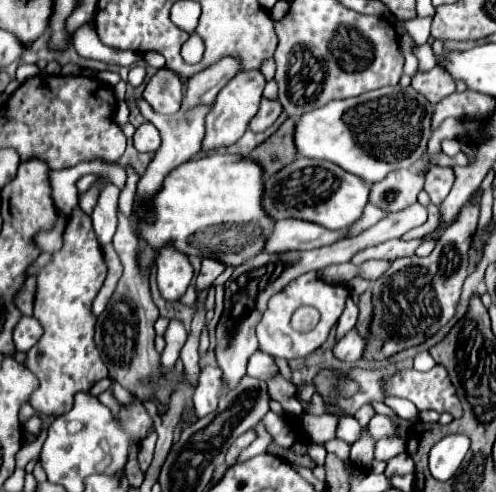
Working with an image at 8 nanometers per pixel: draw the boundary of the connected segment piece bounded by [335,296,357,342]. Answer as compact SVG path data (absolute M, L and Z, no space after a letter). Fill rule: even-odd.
M349 296L347 304L345 304L345 310L343 310L343 314L339 318L339 324L337 324L337 336L335 336L335 340L339 342L355 326L355 322L357 322L357 306L355 306L353 298Z

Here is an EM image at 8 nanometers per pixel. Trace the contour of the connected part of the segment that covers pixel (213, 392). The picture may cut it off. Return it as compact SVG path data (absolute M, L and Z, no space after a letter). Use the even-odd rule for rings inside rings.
M205 366L201 370L199 384L197 384L197 390L193 396L195 412L199 418L203 418L205 414L209 414L217 408L219 388L221 388L221 370L217 366Z

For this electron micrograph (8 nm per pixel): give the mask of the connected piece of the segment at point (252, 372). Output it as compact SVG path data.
M255 352L251 358L249 358L249 364L247 364L247 374L251 378L259 378L263 382L271 380L275 374L279 374L279 368L275 364L275 358L265 354L265 352Z

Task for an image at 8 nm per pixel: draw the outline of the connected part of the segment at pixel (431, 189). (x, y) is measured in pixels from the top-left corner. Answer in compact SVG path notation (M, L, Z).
M433 166L427 172L427 176L425 176L425 192L429 194L429 198L431 198L433 204L439 206L447 198L453 180L455 180L455 176L453 176L453 170L451 168Z

